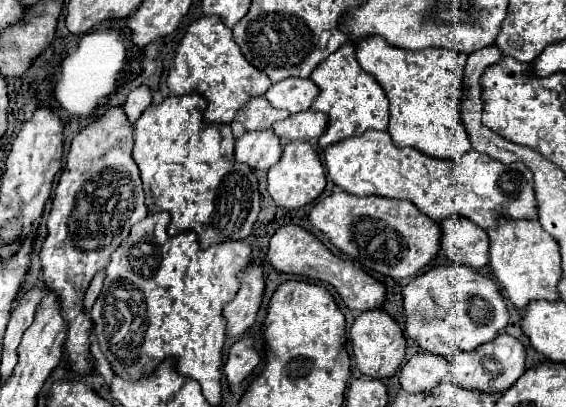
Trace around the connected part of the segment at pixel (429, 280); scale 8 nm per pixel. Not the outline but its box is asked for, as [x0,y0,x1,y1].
[403,266,509,360]

